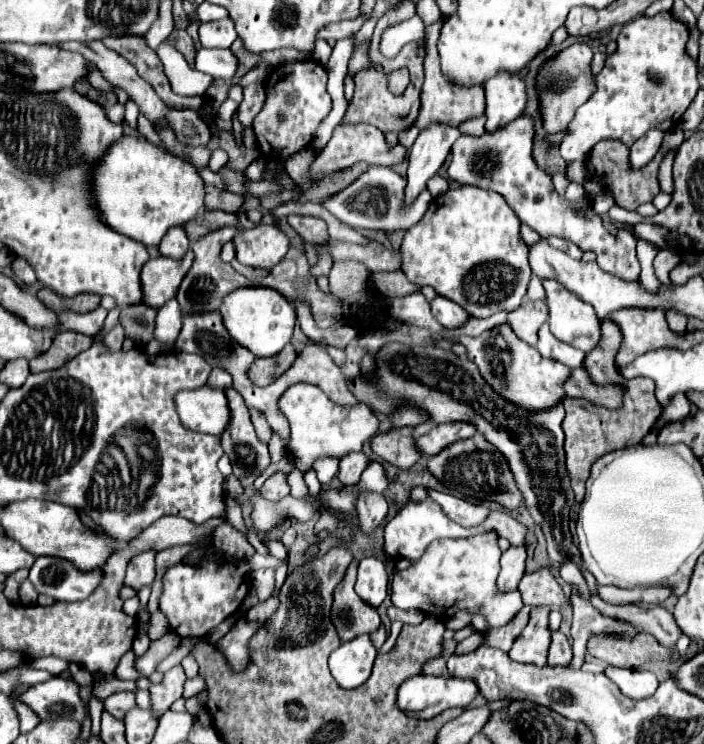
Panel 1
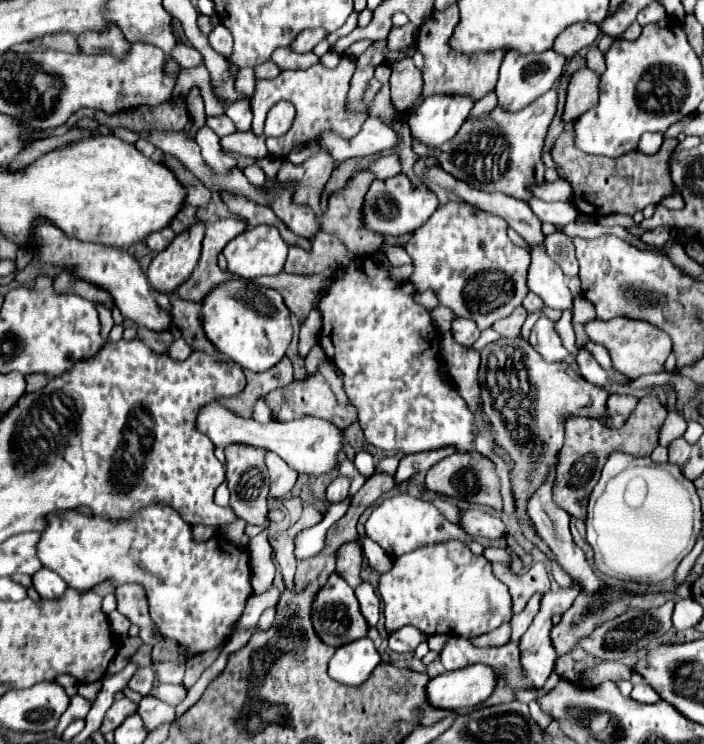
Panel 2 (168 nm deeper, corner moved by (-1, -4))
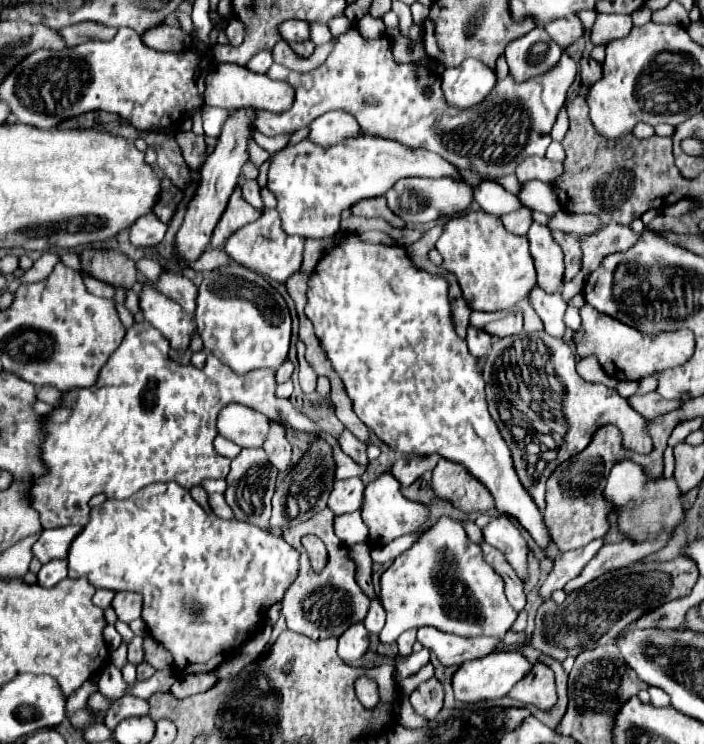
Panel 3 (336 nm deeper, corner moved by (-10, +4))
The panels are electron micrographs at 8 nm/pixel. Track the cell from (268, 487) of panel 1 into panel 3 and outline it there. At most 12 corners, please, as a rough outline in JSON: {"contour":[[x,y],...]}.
{"contour":[[272,421],[262,447],[278,471],[292,467],[292,445]]}

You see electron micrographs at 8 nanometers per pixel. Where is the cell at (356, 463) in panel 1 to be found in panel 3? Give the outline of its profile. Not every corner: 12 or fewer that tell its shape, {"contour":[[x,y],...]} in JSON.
{"contour":[[360,477],[334,481],[328,507],[334,515],[360,509]]}

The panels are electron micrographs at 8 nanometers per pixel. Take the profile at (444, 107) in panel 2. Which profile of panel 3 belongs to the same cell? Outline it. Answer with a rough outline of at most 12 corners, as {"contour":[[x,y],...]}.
{"contour":[[466,59],[442,73],[450,107],[470,109],[486,99],[496,73]]}

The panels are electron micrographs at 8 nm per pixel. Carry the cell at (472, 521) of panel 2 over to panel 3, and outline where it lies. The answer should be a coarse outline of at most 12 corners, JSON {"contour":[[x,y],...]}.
{"contour":[[494,515],[482,529],[526,581],[528,545],[506,515]]}

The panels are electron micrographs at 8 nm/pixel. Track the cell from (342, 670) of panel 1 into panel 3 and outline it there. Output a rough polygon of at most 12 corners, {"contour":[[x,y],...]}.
{"contour":[[362,623],[338,639],[338,655],[346,663],[368,653],[370,633]]}

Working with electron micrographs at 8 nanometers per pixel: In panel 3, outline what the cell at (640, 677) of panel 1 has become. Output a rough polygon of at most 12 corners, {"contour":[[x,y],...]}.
{"contour":[[648,687],[654,705],[668,705],[670,697],[660,687]]}

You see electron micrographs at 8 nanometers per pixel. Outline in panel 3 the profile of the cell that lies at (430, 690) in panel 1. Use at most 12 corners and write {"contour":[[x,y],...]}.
{"contour":[[494,651],[460,665],[458,701],[500,699],[528,673],[518,651]]}

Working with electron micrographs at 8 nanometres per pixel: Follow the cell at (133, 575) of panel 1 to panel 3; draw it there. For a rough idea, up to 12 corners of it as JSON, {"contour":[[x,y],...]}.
{"contour":[[116,593],[114,607],[120,621],[130,623],[142,611],[142,595]]}

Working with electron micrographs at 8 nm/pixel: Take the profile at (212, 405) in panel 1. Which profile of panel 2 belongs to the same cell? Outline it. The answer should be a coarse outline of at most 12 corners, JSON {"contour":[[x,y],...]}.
{"contour":[[221,403],[199,411],[215,447],[275,451],[297,473],[337,465],[341,431],[325,419],[257,423]]}

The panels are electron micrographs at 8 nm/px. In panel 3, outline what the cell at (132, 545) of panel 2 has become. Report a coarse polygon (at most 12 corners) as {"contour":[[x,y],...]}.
{"contour":[[174,481],[104,501],[68,577],[138,591],[176,677],[208,673],[298,573]]}

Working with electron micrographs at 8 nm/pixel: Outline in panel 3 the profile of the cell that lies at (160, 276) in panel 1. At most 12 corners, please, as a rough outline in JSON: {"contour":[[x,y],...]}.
{"contour":[[254,109],[232,113],[206,157],[174,251],[186,265],[212,231],[248,159]]}

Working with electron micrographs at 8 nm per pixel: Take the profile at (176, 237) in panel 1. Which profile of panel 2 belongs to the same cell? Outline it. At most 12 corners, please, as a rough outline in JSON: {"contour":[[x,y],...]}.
{"contour":[[169,227],[149,233],[143,245],[151,251],[163,251],[175,233]]}

